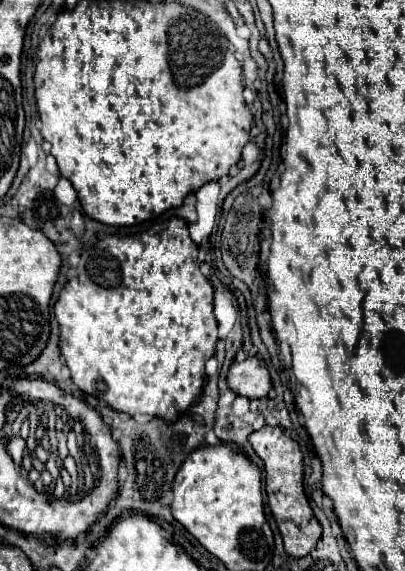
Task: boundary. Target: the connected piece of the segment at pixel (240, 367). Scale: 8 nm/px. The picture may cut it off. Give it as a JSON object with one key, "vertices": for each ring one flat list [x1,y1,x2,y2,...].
{"vertices":[[259,358,233,362,227,372,227,384,231,386,231,390,235,390,235,394,245,396,249,400,265,398,271,390,269,370]]}

